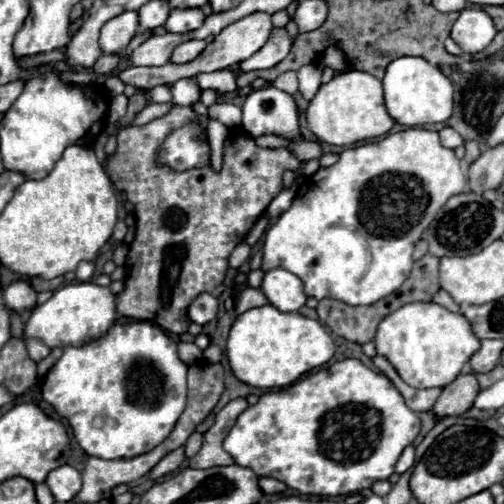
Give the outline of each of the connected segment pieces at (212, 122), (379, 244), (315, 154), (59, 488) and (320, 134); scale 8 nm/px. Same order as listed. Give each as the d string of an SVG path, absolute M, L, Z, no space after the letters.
M210 119L207 125L207 137L211 147L210 164L215 172L219 172L223 162L224 142L229 136L229 129L216 119Z
M408 128L388 134L380 142L348 148L334 166L318 168L318 172L298 188L292 206L268 228L260 270L284 268L296 274L304 282L306 296L314 296L316 300L334 298L350 306L378 302L402 286L414 264L414 244L430 226L436 210L440 210L448 198L462 194L464 188L466 176L460 160L454 156L454 150L440 144L438 132Z
M300 140L294 144L294 154L298 156L300 162L306 162L306 160L312 160L312 158L320 158L322 156L322 150L320 150L320 144L314 144L314 142L306 142L306 140Z
M64 464L48 474L46 484L48 484L56 502L68 502L80 492L82 478L80 478L80 472L76 468Z
M346 70L336 74L328 84L322 84L306 112L308 128L318 140L334 146L350 146L362 140L384 136L394 126L392 116L386 112L382 82L368 72Z

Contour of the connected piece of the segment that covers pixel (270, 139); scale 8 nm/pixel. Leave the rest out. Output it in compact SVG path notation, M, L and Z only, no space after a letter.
M260 136L256 142L260 148L280 148L280 146L288 144L288 140L280 138L280 136Z

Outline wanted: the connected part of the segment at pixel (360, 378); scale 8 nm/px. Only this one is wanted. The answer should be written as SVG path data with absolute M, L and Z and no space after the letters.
M346 358L330 368L304 376L288 388L266 392L254 406L248 406L224 440L224 450L236 464L252 468L256 476L276 478L300 494L346 496L370 488L378 480L388 480L402 450L420 434L416 412L408 410L402 394L392 382L366 368L360 360Z

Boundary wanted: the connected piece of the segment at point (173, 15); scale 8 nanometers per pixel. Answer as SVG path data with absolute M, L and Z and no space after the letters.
M186 8L186 10L172 10L164 28L172 34L186 34L198 30L204 24L204 14L200 8Z

